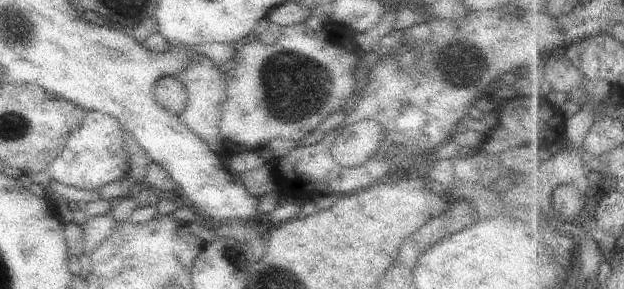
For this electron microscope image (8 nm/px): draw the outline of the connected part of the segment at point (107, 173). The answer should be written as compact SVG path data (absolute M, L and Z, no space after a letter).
M85 110L83 126L71 133L61 154L49 166L48 174L53 180L67 186L73 185L76 188L96 192L99 188L125 177L130 165L125 131L127 130L109 114Z

